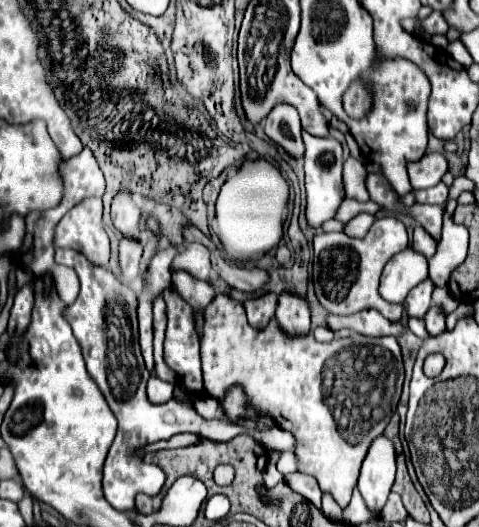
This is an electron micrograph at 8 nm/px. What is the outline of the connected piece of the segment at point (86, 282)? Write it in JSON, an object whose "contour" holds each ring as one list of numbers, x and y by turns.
{"contour":[[59,248,55,252,55,262,65,264,73,268,81,280,81,292,79,298,67,308,67,320,73,328,73,334,83,350,83,358,87,364,89,374,101,388,103,396,107,398,115,418,119,420,117,436,111,444,111,450,105,460,103,470,103,492,105,500,115,510,133,510,135,508,135,496,139,492,145,494,157,494,165,482,165,474,155,464,145,464,143,460,135,460,131,454,133,450,159,442,169,440,171,436,179,432,193,432,203,434,209,440,215,442,227,442,239,434,249,434,257,442,261,442,267,448,283,448,293,450,297,444,295,436,275,426,271,432,243,432,243,428,235,424,223,424,221,420,203,420,191,406,179,406,175,404,151,404,147,398,147,380,149,370,145,368,141,348,139,348,139,324,137,324,137,292,121,284,121,280,103,266,93,266,81,252,75,252,71,248]]}

